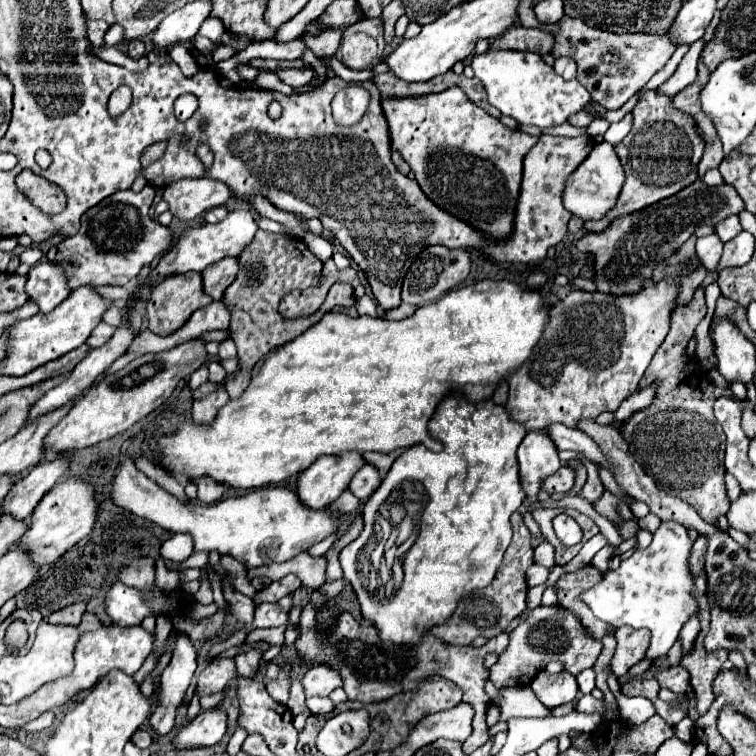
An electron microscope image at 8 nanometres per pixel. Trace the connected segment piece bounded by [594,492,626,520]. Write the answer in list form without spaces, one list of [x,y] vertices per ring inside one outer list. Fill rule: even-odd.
[[[604,492],[604,496],[594,504],[594,510],[596,510],[598,514],[606,516],[608,520],[616,520],[616,518],[620,518],[620,514],[616,512],[616,506],[618,506],[620,502],[626,502],[626,500],[616,498],[616,496],[612,496],[610,492]]]

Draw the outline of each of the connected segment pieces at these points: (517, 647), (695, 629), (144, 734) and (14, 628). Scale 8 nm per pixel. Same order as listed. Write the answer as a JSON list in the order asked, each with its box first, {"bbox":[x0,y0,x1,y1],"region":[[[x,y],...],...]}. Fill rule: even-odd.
[{"bbox":[490,606,602,688],"region":[[[538,606],[536,610],[532,610],[528,614],[528,618],[524,622],[520,622],[512,630],[510,644],[502,652],[500,660],[492,666],[490,678],[496,688],[506,688],[506,686],[524,688],[528,684],[528,680],[534,676],[534,672],[540,672],[552,660],[564,662],[566,670],[576,676],[578,672],[592,668],[596,658],[600,656],[600,652],[602,652],[602,642],[588,634],[588,630],[582,626],[582,622],[576,614],[568,612],[562,606]],[[542,650],[564,650],[564,652],[550,654],[550,652],[542,652]]]},{"bbox":[678,618,700,656],"region":[[[696,618],[686,622],[686,626],[682,628],[680,638],[678,638],[678,642],[682,644],[682,656],[686,656],[686,652],[690,652],[694,648],[694,640],[696,640],[698,632],[700,632],[700,622]]]},{"bbox":[132,728,152,748],"region":[[[140,728],[132,734],[132,742],[138,746],[138,748],[150,748],[152,744],[152,734],[146,730],[146,728]]]},{"bbox":[6,622,28,648],"region":[[[14,622],[10,628],[8,628],[8,636],[6,636],[6,642],[16,646],[16,648],[24,648],[26,644],[26,638],[28,638],[28,632],[26,632],[26,624],[24,622]]]}]

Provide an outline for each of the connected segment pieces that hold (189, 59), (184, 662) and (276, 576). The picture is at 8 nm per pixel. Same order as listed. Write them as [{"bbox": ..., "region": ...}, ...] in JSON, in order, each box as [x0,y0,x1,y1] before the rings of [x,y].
[{"bbox":[170,44,198,78],"region":[[[184,44],[174,46],[174,48],[170,50],[170,58],[180,66],[180,70],[184,72],[184,76],[190,78],[190,76],[194,76],[194,74],[198,72],[198,64],[196,64],[192,52],[190,52]]]},{"bbox":[150,636,196,736],"region":[[[180,636],[168,668],[160,680],[160,692],[156,694],[156,708],[150,714],[150,726],[156,736],[166,736],[174,728],[176,708],[182,704],[184,694],[196,670],[196,650],[190,638]]]},{"bbox":[248,552,326,590],"region":[[[302,552],[302,554],[294,556],[288,562],[270,564],[270,566],[260,566],[260,568],[248,570],[250,580],[258,578],[258,576],[268,576],[272,580],[280,580],[286,574],[296,574],[306,588],[318,590],[320,586],[326,584],[326,558],[324,556],[314,558],[308,552]]]}]

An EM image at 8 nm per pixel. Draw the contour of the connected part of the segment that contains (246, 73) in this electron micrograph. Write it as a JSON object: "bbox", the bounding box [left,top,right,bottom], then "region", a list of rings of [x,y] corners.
{"bbox":[236,62,260,84],"region":[[[240,62],[236,66],[236,70],[238,70],[238,76],[242,78],[242,82],[246,82],[246,84],[252,84],[258,78],[258,74],[260,74],[260,70],[252,68],[248,62]]]}

